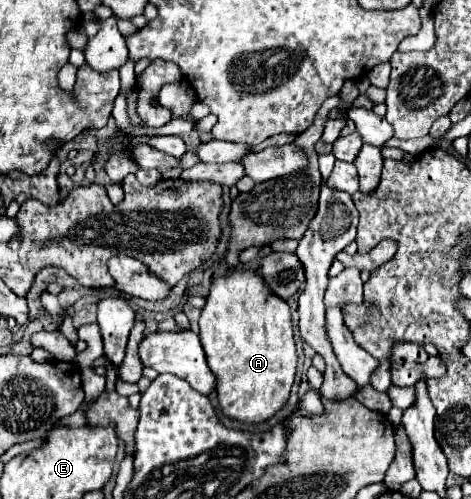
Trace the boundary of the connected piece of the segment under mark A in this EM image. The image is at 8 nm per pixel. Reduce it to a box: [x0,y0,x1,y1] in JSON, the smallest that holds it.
[199,268,297,422]

